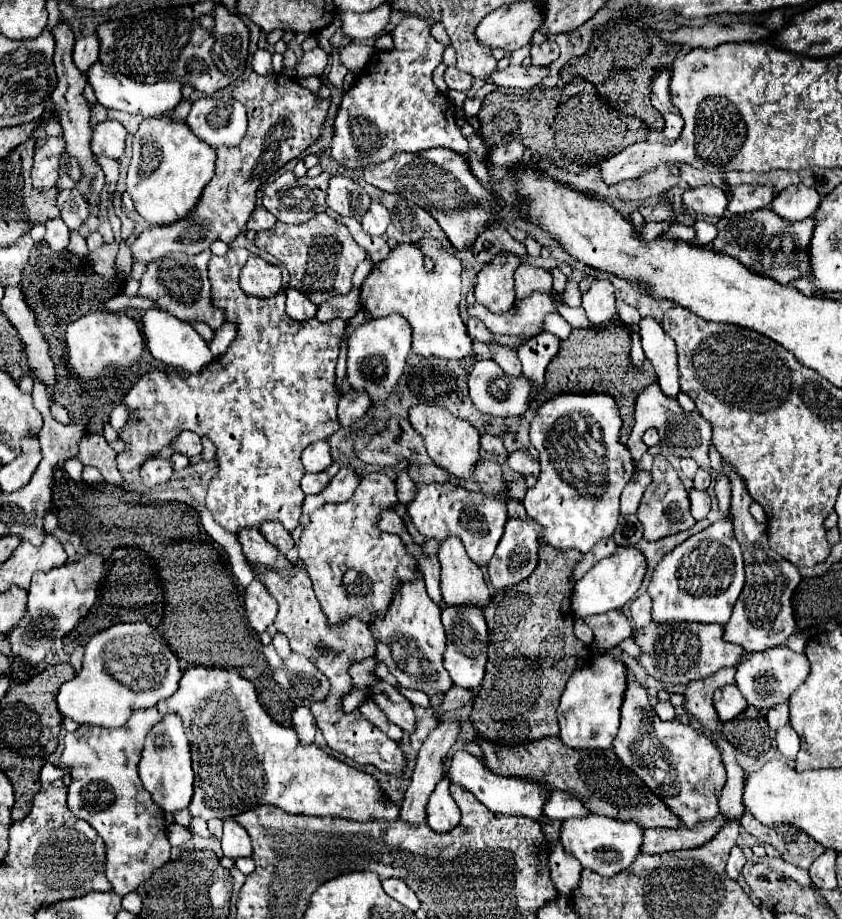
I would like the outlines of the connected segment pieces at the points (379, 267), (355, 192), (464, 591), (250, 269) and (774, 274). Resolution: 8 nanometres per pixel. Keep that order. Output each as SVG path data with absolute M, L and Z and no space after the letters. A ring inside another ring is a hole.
M424 238L418 244L398 244L390 256L374 264L372 272L360 286L362 308L374 318L392 312L402 314L412 326L412 352L420 356L438 356L446 360L462 360L472 352L472 336L458 314L460 304L460 272L462 262L456 254L448 254L440 240ZM424 256L434 260L434 270L424 270Z
M332 176L328 182L326 204L340 216L352 216L358 222L370 208L370 196L366 190L346 176Z
M448 536L438 550L438 560L440 560L440 590L442 590L442 600L444 604L480 604L486 606L490 602L490 592L484 584L482 572L478 564L474 564L466 550L462 548L462 540L456 536Z
M250 254L246 266L240 272L240 288L248 296L270 298L282 290L280 268L268 264L256 254Z
M756 210L738 216L724 216L718 222L718 236L714 240L714 250L736 258L748 270L768 276L780 284L790 284L796 278L810 278L810 236L814 232L814 220L806 218L800 222L780 220L780 216L770 210Z

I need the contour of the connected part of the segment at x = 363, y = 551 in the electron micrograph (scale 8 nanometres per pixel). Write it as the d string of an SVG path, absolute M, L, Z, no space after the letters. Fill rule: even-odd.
M374 472L374 474L368 474L366 478L362 478L360 486L356 488L356 492L352 494L352 498L348 502L324 504L322 508L318 508L310 514L310 524L302 530L298 550L300 550L300 560L304 562L310 578L312 578L314 594L318 598L324 614L328 616L330 624L342 624L350 616L358 616L368 624L370 620L374 620L376 616L382 616L386 612L388 604L392 602L394 588L400 582L406 582L414 576L414 570L418 568L418 564L406 552L402 540L396 534L382 532L376 526L382 510L392 510L396 504L398 504L396 482L382 472Z

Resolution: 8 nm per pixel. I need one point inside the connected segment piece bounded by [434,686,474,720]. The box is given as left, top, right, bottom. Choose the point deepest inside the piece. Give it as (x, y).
(454, 699)

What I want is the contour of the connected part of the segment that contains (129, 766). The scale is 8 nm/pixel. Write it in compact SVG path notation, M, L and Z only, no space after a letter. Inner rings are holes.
M146 708L134 712L122 728L110 730L100 726L80 726L76 732L66 734L64 742L66 748L62 752L60 764L72 768L72 784L68 788L68 808L74 816L92 824L92 828L102 836L106 844L106 878L112 884L112 890L118 896L126 896L134 892L144 880L152 876L156 868L170 860L170 842L168 842L168 828L164 820L162 808L152 802L146 794L140 778L138 778L138 762L144 748L144 738L154 724L162 720L162 714L156 708Z

